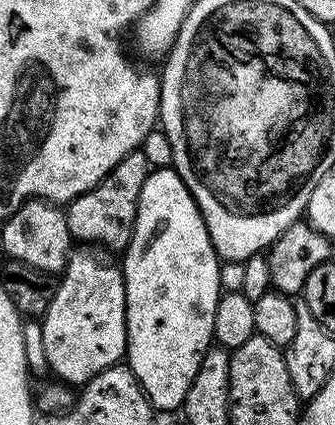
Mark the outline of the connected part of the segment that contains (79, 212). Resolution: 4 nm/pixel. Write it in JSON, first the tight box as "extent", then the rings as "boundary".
{"extent":[65,149,151,252],"boundary":[[[139,149],[117,163],[94,190],[73,199],[65,208],[66,224],[71,236],[77,242],[79,239],[82,242],[79,244],[82,245],[99,243],[110,251],[125,252],[136,234],[134,222],[138,212],[138,190],[144,185],[151,170],[150,164]]]}

